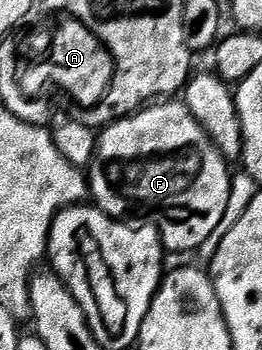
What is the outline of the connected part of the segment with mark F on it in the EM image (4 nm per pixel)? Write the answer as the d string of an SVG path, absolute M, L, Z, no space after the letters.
M158 101L101 128L94 159L88 168L88 191L93 206L105 215L123 221L153 223L162 234L162 246L167 252L194 253L201 243L212 237L212 229L220 225L220 217L224 217L224 209L228 209L230 167L184 102Z

